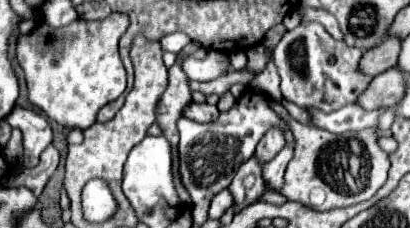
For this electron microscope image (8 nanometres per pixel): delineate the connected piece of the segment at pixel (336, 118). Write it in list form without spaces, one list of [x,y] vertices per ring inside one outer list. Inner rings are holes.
[[[346,105],[334,113],[314,113],[314,111],[310,111],[310,113],[312,113],[312,121],[316,127],[326,129],[336,135],[342,135],[348,131],[358,133],[362,129],[374,127],[384,111],[388,111],[388,109],[366,111],[366,109],[360,109],[358,105]]]

